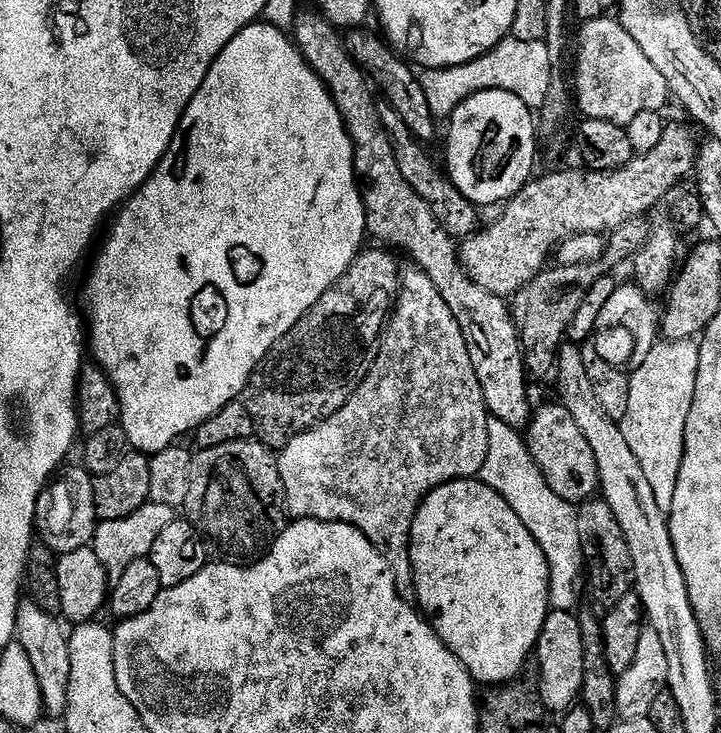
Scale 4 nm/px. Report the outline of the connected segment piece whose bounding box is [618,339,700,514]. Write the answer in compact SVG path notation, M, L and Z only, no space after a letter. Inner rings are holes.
M661 339L656 343L650 354L646 354L642 366L631 369L628 377L630 403L626 418L618 422L630 450L634 450L650 481L654 499L665 514L671 513L674 489L678 487L678 470L682 470L686 418L690 418L690 406L694 402L699 357L700 345L696 340Z

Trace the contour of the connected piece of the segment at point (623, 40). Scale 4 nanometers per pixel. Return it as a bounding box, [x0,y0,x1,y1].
[574,18,670,126]

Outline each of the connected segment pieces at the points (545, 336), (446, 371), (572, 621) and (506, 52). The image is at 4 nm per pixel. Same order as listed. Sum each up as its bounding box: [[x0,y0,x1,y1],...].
[[511,219,648,380],[278,268,490,601],[534,611,584,714],[419,38,554,118]]

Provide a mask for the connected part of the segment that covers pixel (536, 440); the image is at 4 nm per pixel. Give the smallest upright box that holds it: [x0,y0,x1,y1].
[526,402,600,506]

